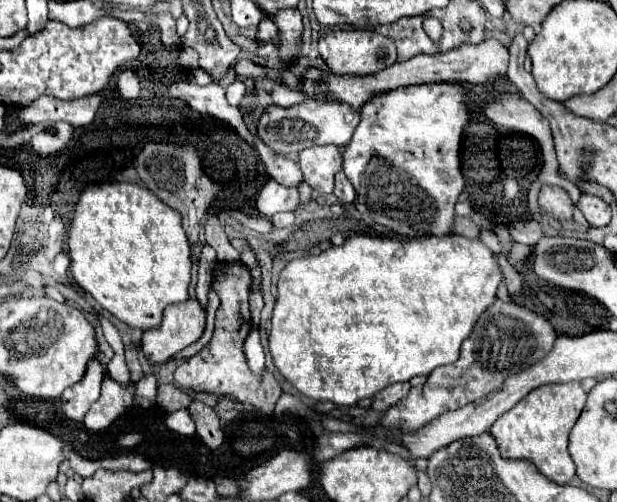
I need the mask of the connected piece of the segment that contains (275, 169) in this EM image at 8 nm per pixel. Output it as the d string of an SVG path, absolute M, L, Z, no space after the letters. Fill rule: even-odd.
M256 138L256 150L260 152L268 174L276 182L280 182L282 186L288 186L288 188L298 188L304 182L300 166L294 160L288 160L280 154L274 154L268 146L262 146L262 142L258 138Z

